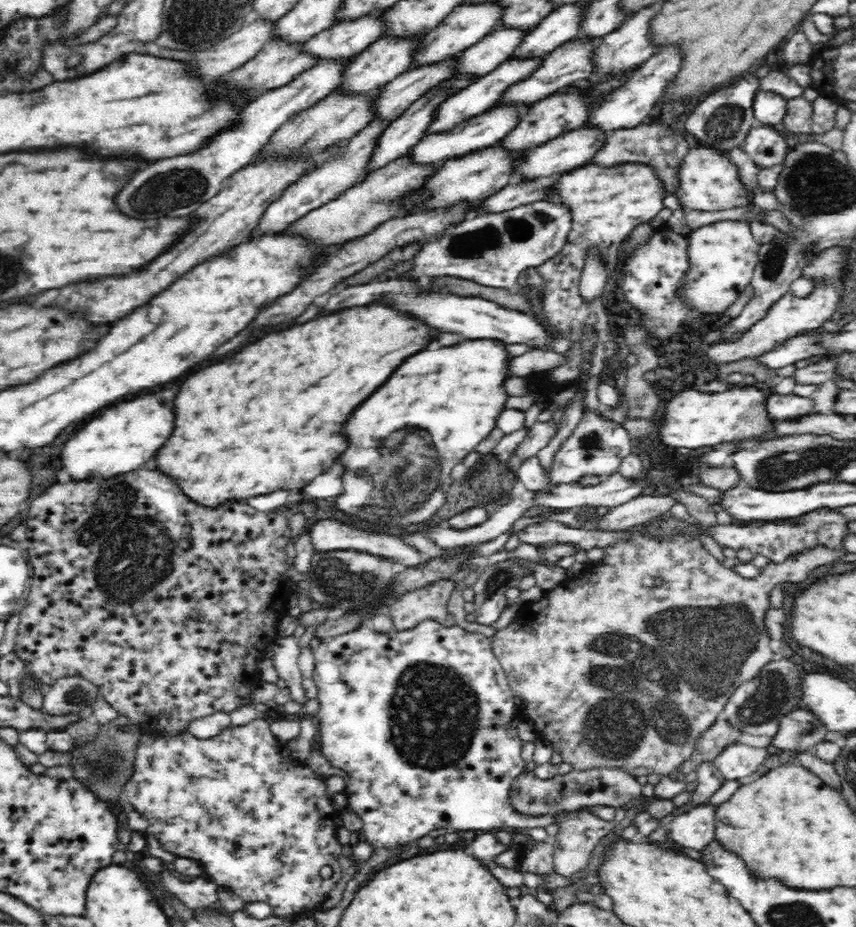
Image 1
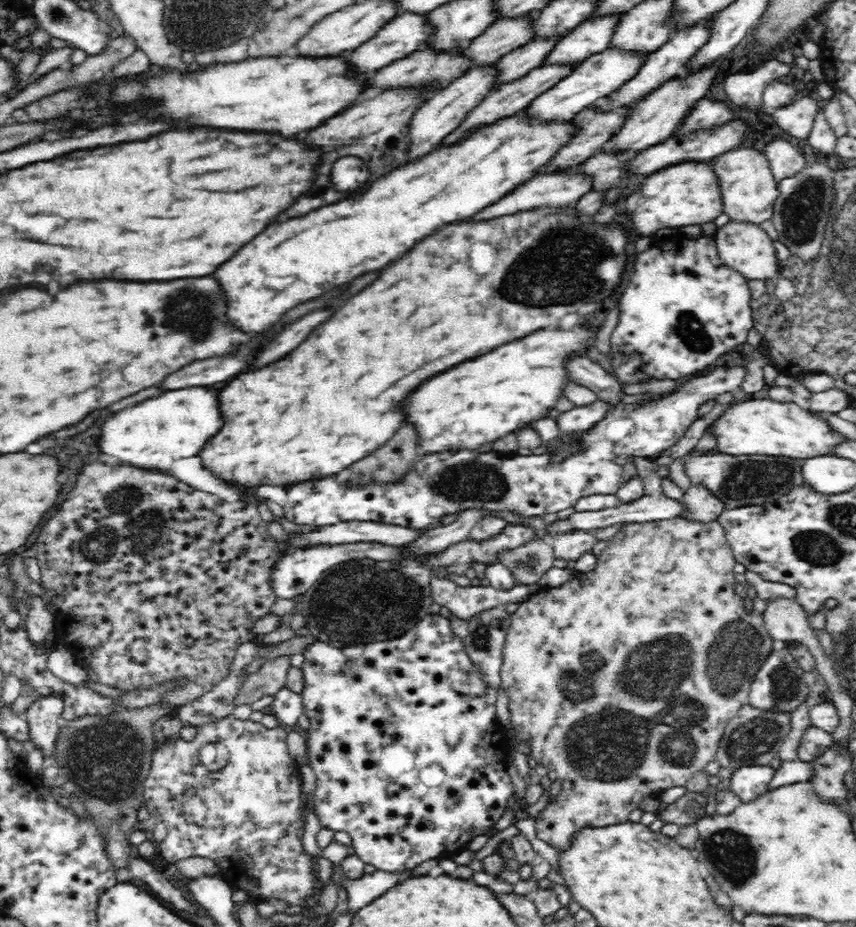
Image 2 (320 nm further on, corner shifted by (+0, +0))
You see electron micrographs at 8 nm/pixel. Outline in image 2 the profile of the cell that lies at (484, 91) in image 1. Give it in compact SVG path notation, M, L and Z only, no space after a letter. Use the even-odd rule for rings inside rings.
M619 14L598 16L577 24L566 36L560 37L546 53L543 66L574 65L607 48Z

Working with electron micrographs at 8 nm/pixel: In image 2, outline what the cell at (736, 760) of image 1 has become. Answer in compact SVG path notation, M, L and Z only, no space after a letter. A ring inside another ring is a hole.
M769 765L742 766L730 778L731 791L742 802L752 802L768 792L768 783L775 771Z

